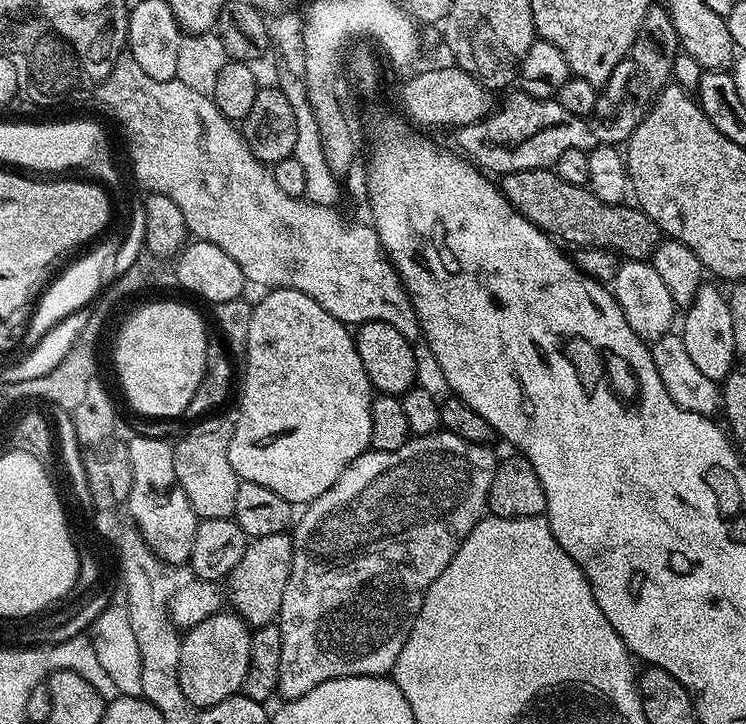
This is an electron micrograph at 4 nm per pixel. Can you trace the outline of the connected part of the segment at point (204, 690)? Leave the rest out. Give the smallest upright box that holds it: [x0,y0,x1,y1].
[178,610,252,708]

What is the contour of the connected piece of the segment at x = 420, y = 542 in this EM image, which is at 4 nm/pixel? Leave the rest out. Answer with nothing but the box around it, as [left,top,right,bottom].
[277,430,498,701]

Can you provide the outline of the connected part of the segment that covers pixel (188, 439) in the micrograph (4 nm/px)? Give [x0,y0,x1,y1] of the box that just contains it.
[172,414,241,520]

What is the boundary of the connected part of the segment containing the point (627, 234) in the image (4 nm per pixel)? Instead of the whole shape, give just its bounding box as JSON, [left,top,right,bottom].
[500,169,662,261]

